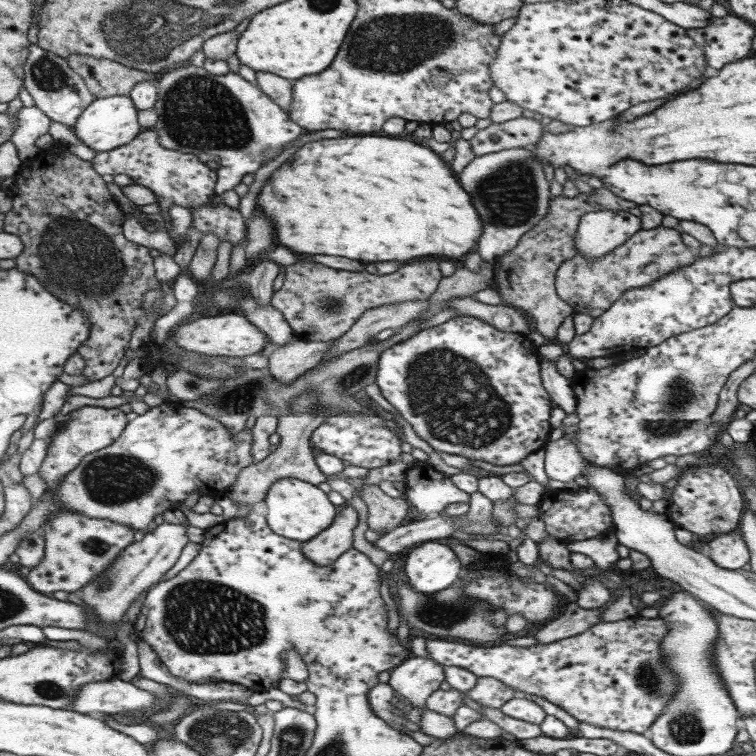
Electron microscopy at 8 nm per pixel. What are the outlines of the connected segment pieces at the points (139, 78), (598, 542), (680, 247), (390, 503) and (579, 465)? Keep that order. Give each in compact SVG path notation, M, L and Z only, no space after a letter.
M70 54L67 61L69 66L82 76L88 90L96 99L126 96L138 82L158 81L158 77L153 73L136 70L108 59Z
M613 530L592 538L567 542L567 550L586 554L598 568L613 569L615 563L621 559L616 550L618 543Z
M662 225L652 229L641 228L602 258L588 261L586 256L576 254L566 260L556 272L555 288L558 296L573 306L574 314L584 313L596 318L626 291L651 285L666 273L694 263L697 253L698 250L684 244L677 228L664 228Z
M364 483L361 489L361 500L367 505L368 528L384 530L387 533L405 524L408 504L404 497L390 498L378 485Z
M566 438L549 441L544 450L544 472L552 480L560 482L572 482L576 476L580 476L584 467L590 465L580 454L577 446L571 444Z

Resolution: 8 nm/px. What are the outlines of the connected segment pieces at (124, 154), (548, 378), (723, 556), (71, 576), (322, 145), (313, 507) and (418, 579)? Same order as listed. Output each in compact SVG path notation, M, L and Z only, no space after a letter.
M146 128L134 137L128 144L120 148L114 148L108 152L99 154L91 161L94 170L98 174L126 174L132 178L134 184L146 186L158 196L158 206L162 214L155 217L155 224L163 227L167 232L172 230L172 222L168 217L168 210L172 206L184 206L192 210L192 225L190 229L198 230L202 234L214 233L221 241L226 240L232 246L238 246L246 236L246 224L244 216L238 209L229 210L214 205L215 186L218 183L218 171L200 162L198 155L186 154L179 150L163 147L158 141L158 131L154 128Z
M539 351L537 354L541 358L542 383L552 404L554 404L554 407L564 410L566 414L574 414L577 410L577 403L570 386L570 379L558 374L555 364L543 359Z
M738 531L713 536L706 544L707 555L722 568L738 570L750 562L749 548Z
M64 508L42 524L40 533L44 537L44 556L38 566L31 568L26 579L32 589L49 596L58 590L68 593L81 590L134 542L134 530L126 524L82 516Z
M348 134L336 140L318 140L302 146L296 154L290 156L286 164L280 166L272 174L272 178L264 184L262 192L257 195L256 206L264 211L270 223L274 225L276 231L277 245L285 246L300 256L314 254L326 254L326 256L346 256L350 260L364 260L366 264L370 262L406 262L406 260L416 260L422 256L436 256L436 258L448 258L448 260L464 260L464 256L476 248L478 238L482 236L482 220L470 200L470 194L460 186L456 176L450 172L447 162L430 149L429 146L417 141L400 139L388 134Z
M284 478L270 486L263 501L266 504L266 520L272 532L296 540L298 545L312 540L326 530L336 518L336 506L330 502L326 492L304 480Z
M428 541L408 552L404 572L414 590L434 594L452 586L460 578L463 568L447 542Z

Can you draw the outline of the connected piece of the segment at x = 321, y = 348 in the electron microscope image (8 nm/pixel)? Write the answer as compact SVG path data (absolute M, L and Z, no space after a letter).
M296 336L288 340L288 344L271 349L267 365L269 374L280 385L292 385L307 371L317 367L336 341L312 342Z

